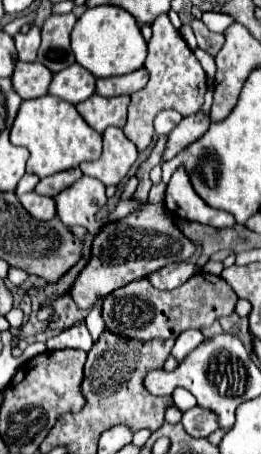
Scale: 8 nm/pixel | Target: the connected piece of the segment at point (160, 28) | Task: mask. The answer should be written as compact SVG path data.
M159 16L153 24L153 36L149 40L149 54L145 60L145 68L149 70L149 82L143 90L131 94L129 104L129 118L123 128L125 136L137 146L139 152L143 152L152 141L155 133L153 120L161 110L165 108L177 108L179 110L199 110L203 106L203 96L207 90L207 76L201 68L199 60L195 58L193 50L187 46L179 30L171 24L169 16Z

